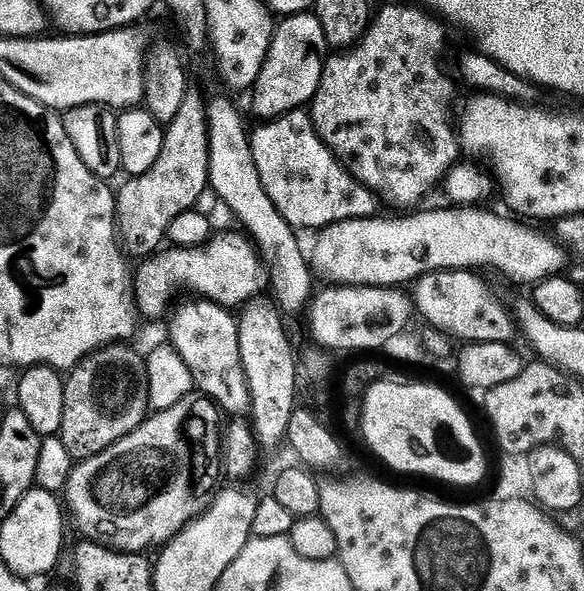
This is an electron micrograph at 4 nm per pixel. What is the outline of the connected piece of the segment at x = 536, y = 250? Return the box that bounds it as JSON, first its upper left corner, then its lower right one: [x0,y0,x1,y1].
[311,208,567,288]

